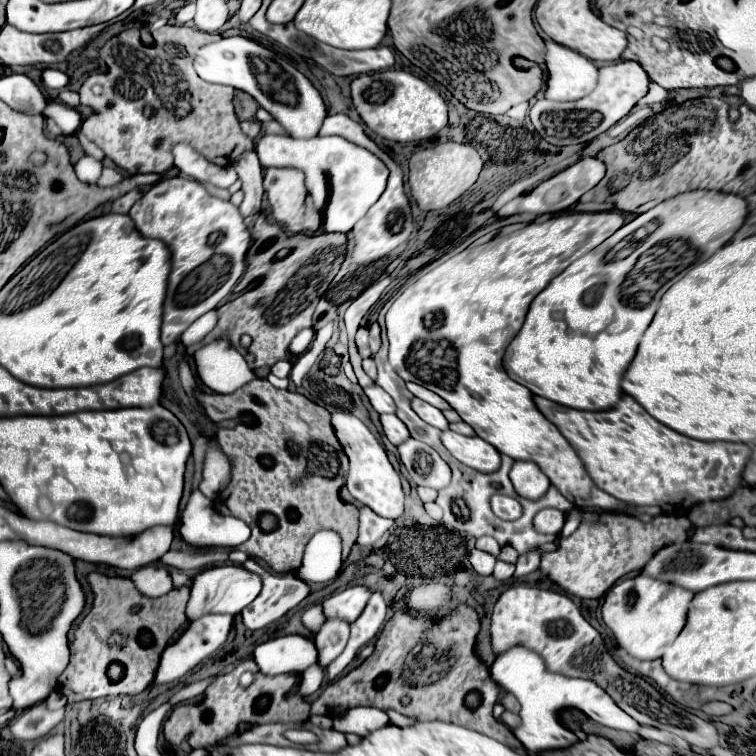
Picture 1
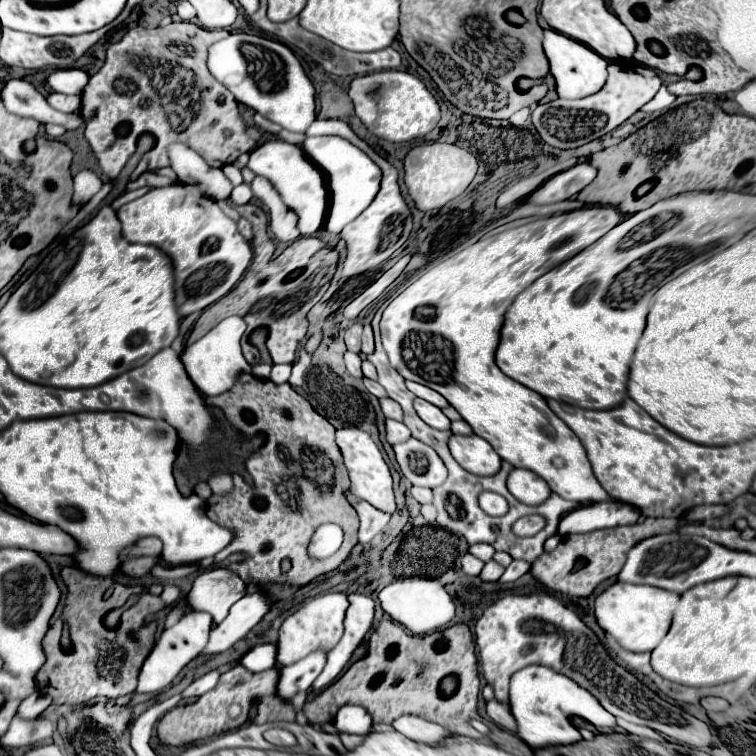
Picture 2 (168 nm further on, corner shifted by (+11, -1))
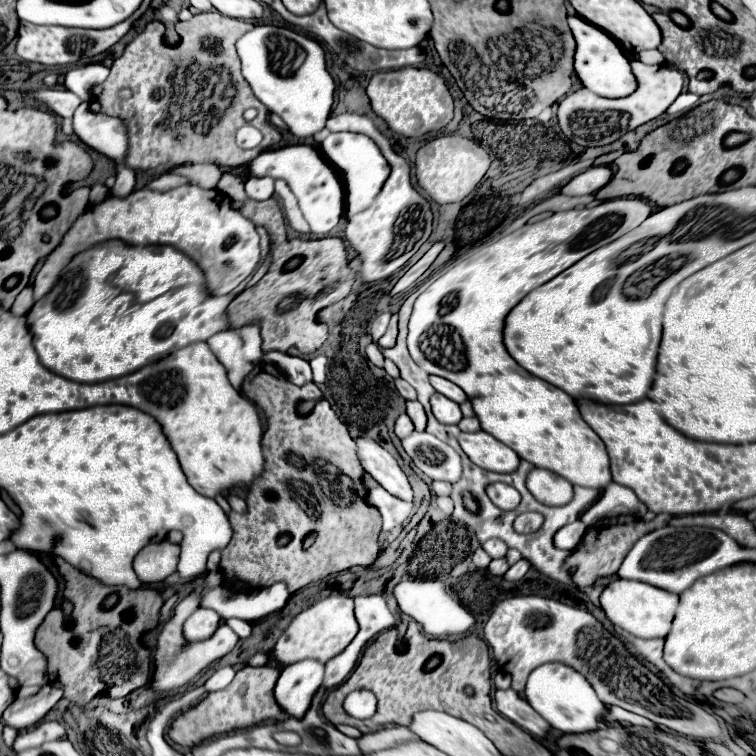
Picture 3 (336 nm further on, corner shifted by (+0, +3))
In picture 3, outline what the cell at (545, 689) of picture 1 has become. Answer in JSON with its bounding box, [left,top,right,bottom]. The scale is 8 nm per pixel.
[526,662,606,734]

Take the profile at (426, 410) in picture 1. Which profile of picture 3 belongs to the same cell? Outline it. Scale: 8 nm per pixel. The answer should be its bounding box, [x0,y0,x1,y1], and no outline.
[430,394,462,424]

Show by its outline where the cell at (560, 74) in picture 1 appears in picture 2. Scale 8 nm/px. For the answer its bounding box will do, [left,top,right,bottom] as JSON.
[543,28,609,98]

